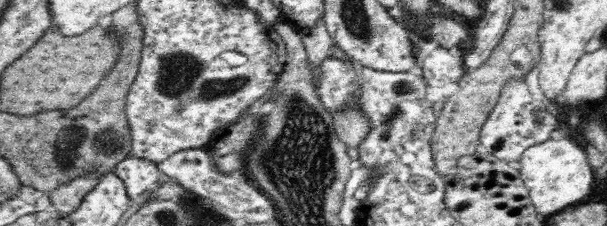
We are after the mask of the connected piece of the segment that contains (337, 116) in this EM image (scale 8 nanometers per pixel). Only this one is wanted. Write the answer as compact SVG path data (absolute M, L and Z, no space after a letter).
M350 106L346 111L333 113L333 127L339 141L347 147L358 147L371 131L371 120L361 111L360 106Z

